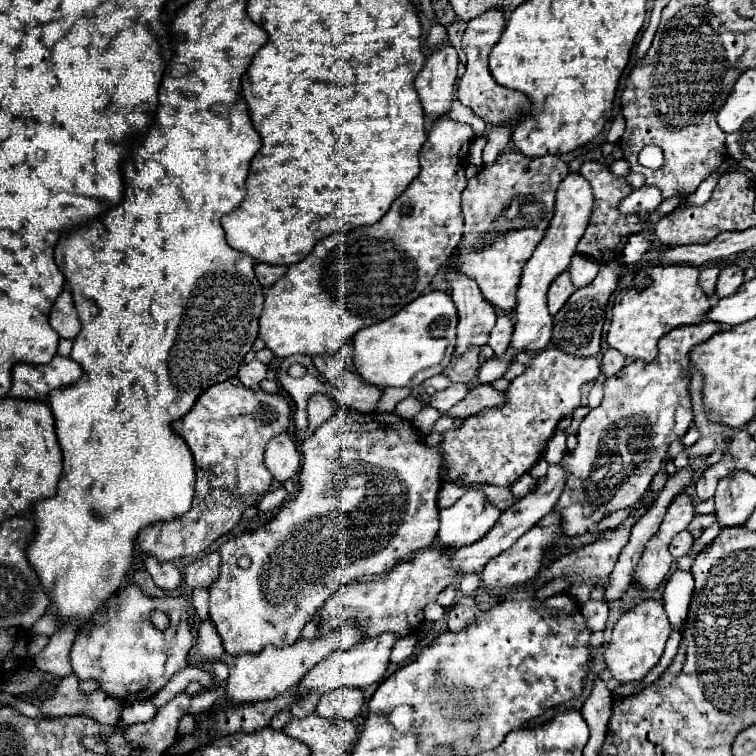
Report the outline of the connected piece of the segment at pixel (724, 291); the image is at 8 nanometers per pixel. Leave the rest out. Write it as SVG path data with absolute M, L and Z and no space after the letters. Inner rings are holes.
M729 265L729 267L721 269L715 299L723 299L725 295L733 295L733 291L737 291L737 287L745 281L743 275L745 275L745 269L739 265Z

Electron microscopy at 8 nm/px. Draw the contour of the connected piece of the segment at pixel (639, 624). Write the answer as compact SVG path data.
M653 599L639 603L637 607L633 607L631 611L625 611L619 617L611 633L611 643L607 645L607 653L605 653L607 669L619 683L641 681L659 663L669 635L671 635L671 627L663 611L663 603Z

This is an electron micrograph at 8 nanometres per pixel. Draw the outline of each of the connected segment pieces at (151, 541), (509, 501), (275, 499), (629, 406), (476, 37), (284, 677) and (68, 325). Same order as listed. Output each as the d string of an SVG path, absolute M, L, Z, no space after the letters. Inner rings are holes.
M231 377L223 383L217 383L213 387L209 387L193 405L193 409L183 415L179 421L173 423L173 431L179 433L185 443L189 445L191 453L193 453L193 461L197 467L197 481L195 481L195 497L193 497L193 505L191 509L173 519L173 521L163 521L163 523L155 523L151 527L145 527L139 535L137 535L137 543L139 547L147 553L157 557L159 561L173 561L173 559L181 559L187 555L197 555L201 551L205 551L215 539L219 539L223 533L229 533L241 519L241 513L251 505L257 503L271 487L273 477L269 475L265 463L263 463L263 455L265 455L265 447L267 443L285 433L291 421L291 407L287 403L287 399L279 393L265 393L261 387L249 387L245 389L237 377Z
M483 485L481 491L487 495L487 499L501 511L507 511L515 501L517 497L511 493L509 487L495 487L495 485Z
M279 487L279 489L275 489L275 491L267 493L267 495L261 499L261 501L259 501L259 505L257 505L257 509L259 509L261 513L273 511L273 509L277 509L277 507L281 507L281 505L283 505L285 497L287 497L285 487Z
M699 323L693 327L677 327L661 339L659 355L655 361L633 361L625 365L615 377L605 379L605 397L597 409L591 409L589 415L581 421L577 431L577 447L575 451L567 453L561 459L561 465L567 471L565 487L553 511L561 515L563 535L571 541L589 533L603 517L611 515L613 511L627 509L635 505L649 489L653 477L661 469L661 461L667 457L667 447L671 441L681 439L687 429L693 425L693 407L689 395L689 381L691 381L691 361L689 353L695 345L711 339L717 331L721 331L719 323Z
M491 9L483 15L479 15L477 19L469 21L465 35L463 35L463 51L467 55L467 69L459 81L457 97L463 105L471 107L481 119L485 119L491 125L511 123L515 117L529 111L529 99L525 95L513 91L513 89L507 89L507 87L501 87L499 83L495 83L495 79L491 77L491 71L489 71L489 63L487 63L489 53L491 53L493 45L499 41L503 27L505 27L505 21L507 19L501 13L501 9Z
M343 627L339 631L329 633L327 637L315 637L313 641L297 641L295 645L289 647L265 647L261 655L225 655L223 653L223 663L229 667L229 679L227 679L227 689L225 689L225 703L231 705L245 705L245 703L259 703L259 701L269 701L275 699L277 695L285 693L287 689L295 687L299 679L313 669L321 659L325 659L333 651L349 649L357 643L363 641L363 631L361 627Z
M63 291L51 313L49 313L49 323L51 327L59 333L61 339L75 339L77 333L79 333L79 317L77 317L77 309L75 309L75 303L73 303L73 297L69 291Z

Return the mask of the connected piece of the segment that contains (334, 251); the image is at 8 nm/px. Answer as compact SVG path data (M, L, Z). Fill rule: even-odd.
M447 117L435 121L429 127L427 141L419 151L419 177L397 197L397 201L393 201L391 209L369 227L359 227L349 233L335 233L321 239L321 243L317 243L317 247L303 261L289 265L287 273L273 287L269 287L259 319L259 335L277 357L289 357L295 353L335 355L343 343L355 335L355 331L393 317L427 289L433 275L439 267L443 267L449 253L463 237L461 193L468 183L465 173L473 139L475 133L469 125L449 121Z

